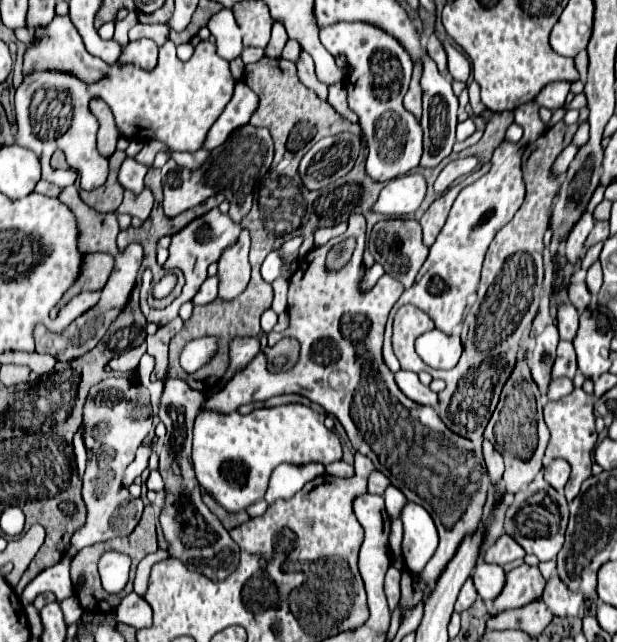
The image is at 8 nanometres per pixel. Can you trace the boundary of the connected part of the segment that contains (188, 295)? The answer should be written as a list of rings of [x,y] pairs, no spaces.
[[[212,209],[210,213],[194,219],[180,233],[172,235],[170,257],[164,263],[164,269],[182,269],[184,275],[186,275],[186,283],[184,283],[184,289],[182,289],[180,297],[174,299],[166,309],[160,309],[160,311],[158,309],[146,309],[146,311],[142,311],[146,315],[146,319],[154,321],[156,325],[166,325],[170,319],[176,319],[180,305],[186,303],[186,301],[190,301],[198,293],[198,289],[204,283],[204,279],[208,277],[208,273],[206,273],[208,265],[220,259],[224,247],[228,247],[230,243],[234,243],[238,239],[238,233],[240,233],[240,225],[238,223],[232,223],[232,219],[228,215],[222,215],[218,209]]]

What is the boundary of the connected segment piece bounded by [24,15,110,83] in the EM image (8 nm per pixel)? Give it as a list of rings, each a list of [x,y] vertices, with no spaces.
[[[58,17],[54,19],[54,43],[52,43],[52,63],[24,63],[24,75],[34,69],[58,69],[68,71],[80,77],[86,83],[98,81],[106,75],[110,65],[106,65],[102,59],[90,55],[82,43],[82,37],[78,35],[78,29],[74,23],[70,23],[70,17]]]

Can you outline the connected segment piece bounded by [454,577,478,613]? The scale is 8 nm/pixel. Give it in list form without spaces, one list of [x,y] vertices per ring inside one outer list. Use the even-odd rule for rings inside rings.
[[[468,577],[468,579],[466,579],[466,583],[464,583],[464,585],[462,585],[462,589],[460,589],[460,595],[458,595],[458,599],[456,599],[454,609],[456,609],[458,613],[462,613],[464,609],[468,609],[468,607],[476,601],[476,597],[478,597],[476,587],[474,587],[472,579]]]

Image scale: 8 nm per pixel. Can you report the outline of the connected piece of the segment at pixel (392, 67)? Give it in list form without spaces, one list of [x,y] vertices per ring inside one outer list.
[[[338,23],[338,25],[326,27],[320,31],[320,41],[332,55],[344,55],[350,67],[350,73],[346,77],[348,107],[358,115],[360,119],[358,123],[368,143],[370,153],[366,161],[366,175],[372,181],[392,181],[394,177],[406,175],[408,171],[418,167],[418,161],[422,155],[422,127],[414,119],[414,115],[402,107],[402,97],[408,91],[412,67],[414,67],[410,55],[402,49],[402,45],[394,37],[386,35],[382,29],[368,23]]]

